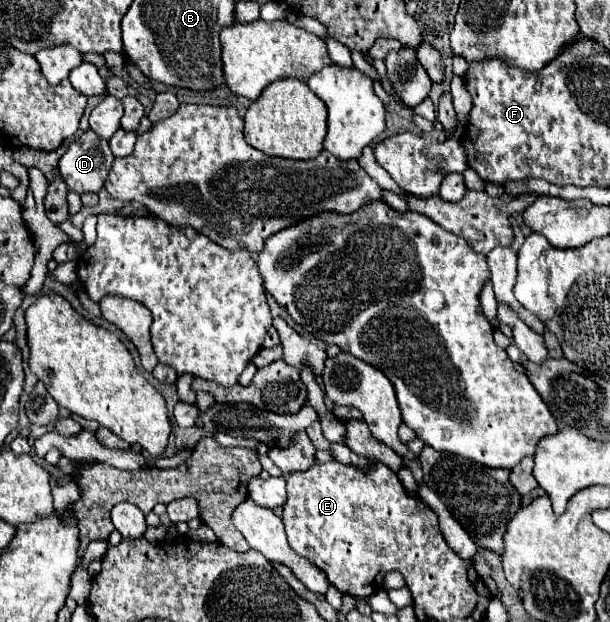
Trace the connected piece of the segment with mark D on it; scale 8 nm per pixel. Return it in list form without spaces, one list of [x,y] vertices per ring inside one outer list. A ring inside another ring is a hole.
[[[85,130],[79,140],[71,142],[59,158],[59,174],[67,188],[77,194],[99,192],[111,170],[113,154],[107,140],[97,138],[93,130]]]

